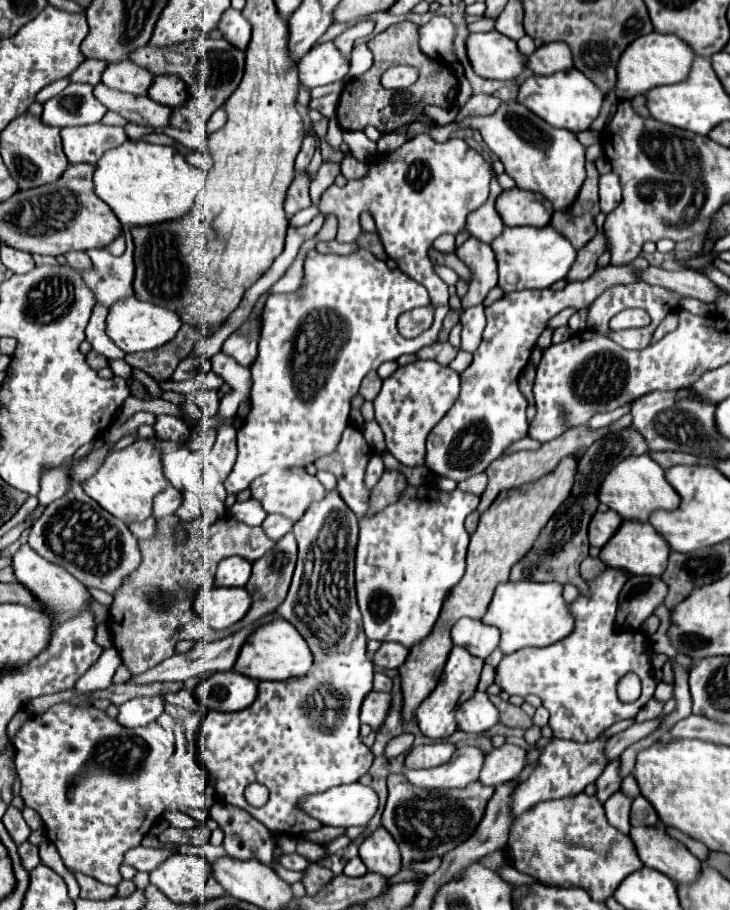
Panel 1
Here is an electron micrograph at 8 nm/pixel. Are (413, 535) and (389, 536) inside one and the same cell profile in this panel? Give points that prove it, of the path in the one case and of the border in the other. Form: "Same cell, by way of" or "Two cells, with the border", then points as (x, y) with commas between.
Same cell, by way of (401, 538)

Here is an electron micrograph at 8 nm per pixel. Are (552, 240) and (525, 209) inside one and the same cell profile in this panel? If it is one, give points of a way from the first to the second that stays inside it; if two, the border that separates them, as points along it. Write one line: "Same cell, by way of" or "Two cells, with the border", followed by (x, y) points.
Two cells, with the border (506, 226), (531, 226), (541, 228), (546, 227), (550, 224)

